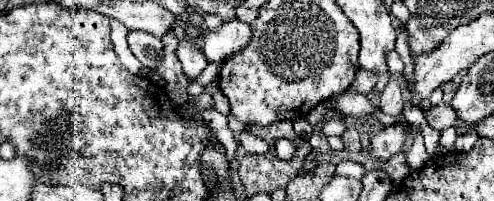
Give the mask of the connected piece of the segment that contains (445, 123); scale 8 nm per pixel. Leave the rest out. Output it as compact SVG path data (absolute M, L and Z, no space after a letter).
M442 102L442 104L438 104L438 106L432 106L432 112L426 116L426 120L428 120L428 124L430 124L432 128L444 130L444 128L448 128L448 126L456 126L456 122L458 122L458 112L454 110L452 104Z

